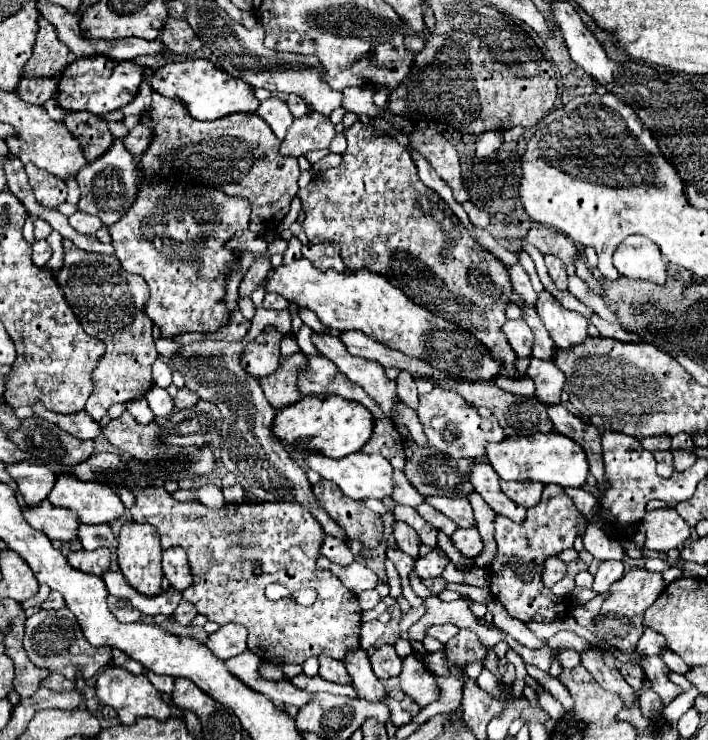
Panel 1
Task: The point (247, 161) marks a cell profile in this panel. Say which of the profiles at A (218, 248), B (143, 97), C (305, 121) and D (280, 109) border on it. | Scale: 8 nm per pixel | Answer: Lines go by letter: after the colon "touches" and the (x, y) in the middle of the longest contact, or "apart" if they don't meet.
A: touches (225, 193)
B: touches (150, 105)
C: touches (285, 155)
D: touches (268, 126)

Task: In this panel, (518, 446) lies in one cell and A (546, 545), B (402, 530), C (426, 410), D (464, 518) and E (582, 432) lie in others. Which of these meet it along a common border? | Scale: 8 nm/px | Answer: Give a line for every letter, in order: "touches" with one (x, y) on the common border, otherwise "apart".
A: touches (555, 483)
B: apart
C: touches (489, 443)
D: apart
E: touches (578, 445)

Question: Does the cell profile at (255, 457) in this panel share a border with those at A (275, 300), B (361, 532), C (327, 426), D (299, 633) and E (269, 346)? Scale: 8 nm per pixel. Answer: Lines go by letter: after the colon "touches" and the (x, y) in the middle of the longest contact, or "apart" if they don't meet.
A: touches (275, 309)
B: touches (316, 497)
C: touches (272, 432)
D: touches (285, 501)
E: touches (251, 341)

